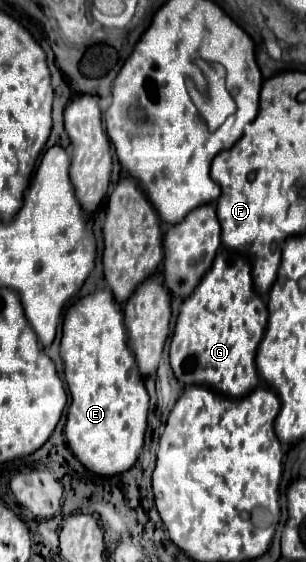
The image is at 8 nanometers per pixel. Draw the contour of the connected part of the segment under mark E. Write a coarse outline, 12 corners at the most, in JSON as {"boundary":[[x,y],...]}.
{"boundary":[[111,290],[67,310],[69,448],[129,470],[149,394]]}

